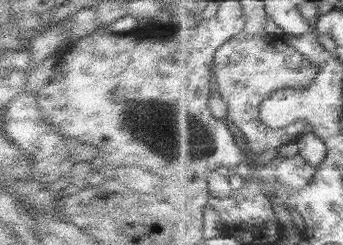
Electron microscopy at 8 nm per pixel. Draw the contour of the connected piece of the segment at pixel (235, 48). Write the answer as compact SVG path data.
M241 31L226 45L220 47L220 53L214 58L216 59L214 75L218 79L215 83L220 87L220 95L229 103L227 119L244 133L251 153L259 156L269 149L297 143L304 135L302 131L306 127L306 120L298 120L285 128L272 129L259 121L258 109L262 101L268 99L274 91L306 89L314 83L314 79L318 77L318 68L312 64L309 57L286 43L283 37L273 39L266 34L250 35L246 31Z

